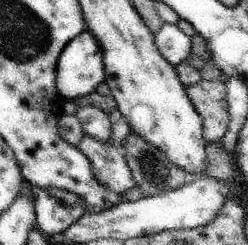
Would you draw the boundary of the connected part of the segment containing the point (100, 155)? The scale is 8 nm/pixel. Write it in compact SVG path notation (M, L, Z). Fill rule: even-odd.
M84 134L76 148L90 160L96 180L110 192L122 194L136 187L123 152L112 144Z

